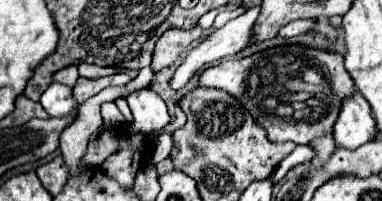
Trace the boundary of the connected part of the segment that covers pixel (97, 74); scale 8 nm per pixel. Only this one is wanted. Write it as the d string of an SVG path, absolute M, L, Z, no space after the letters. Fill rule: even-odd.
M85 62L79 64L79 76L81 76L81 78L103 78L103 76L120 72L126 73L131 76L132 79L138 75L138 71L135 70L117 67L101 68L101 66L91 66L91 64Z

